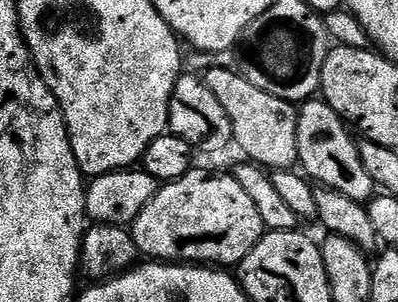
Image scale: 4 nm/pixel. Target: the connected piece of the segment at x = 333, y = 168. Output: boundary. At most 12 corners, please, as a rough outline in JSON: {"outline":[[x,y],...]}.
{"outline":[[322,99],[302,102],[302,172],[370,202],[377,186],[359,141]]}

